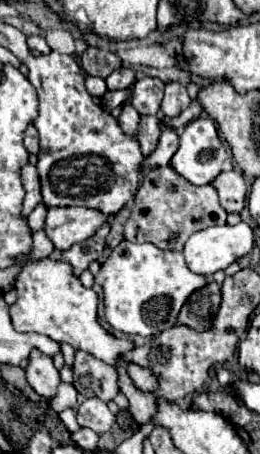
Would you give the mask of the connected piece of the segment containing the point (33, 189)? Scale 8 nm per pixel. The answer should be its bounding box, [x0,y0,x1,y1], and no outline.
[22,163,40,217]

